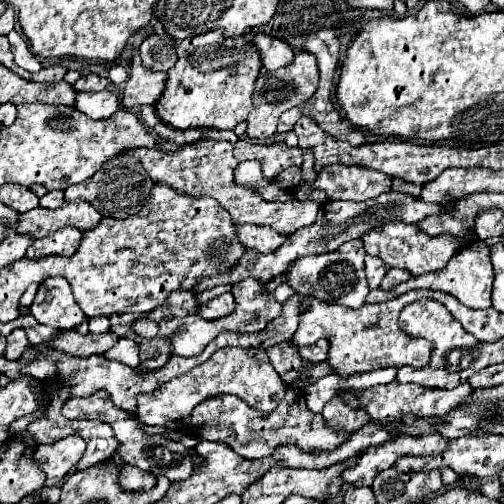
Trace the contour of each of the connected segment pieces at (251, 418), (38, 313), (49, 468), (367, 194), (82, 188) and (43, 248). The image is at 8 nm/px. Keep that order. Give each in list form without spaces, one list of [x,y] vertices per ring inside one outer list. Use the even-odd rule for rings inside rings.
[[[288,388],[280,406],[276,406],[272,412],[266,414],[258,414],[258,410],[246,406],[246,402],[230,394],[226,398],[212,398],[210,402],[202,402],[202,406],[194,410],[190,418],[190,430],[204,440],[228,444],[236,454],[244,456],[246,460],[266,458],[278,446],[284,444],[294,444],[306,454],[336,450],[340,444],[344,444],[350,438],[348,432],[326,426],[322,414],[312,414],[306,408],[304,392],[298,388]]]
[[[46,278],[34,298],[30,314],[46,326],[56,330],[72,330],[82,322],[82,310],[72,298],[66,278]]]
[[[78,436],[64,438],[54,446],[38,446],[34,460],[40,470],[46,474],[44,486],[56,486],[68,474],[68,470],[82,458],[86,442]]]
[[[326,166],[314,188],[324,190],[330,200],[370,200],[390,192],[392,178],[360,166]]]
[[[118,156],[108,160],[104,166],[92,178],[88,178],[88,182],[82,182],[78,186],[70,186],[70,190],[66,190],[66,200],[84,200],[88,204],[92,204],[102,216],[108,218],[128,218],[132,214],[138,214],[142,204],[146,202],[146,198],[150,196],[150,190],[154,188],[154,180],[146,174],[146,170],[142,168],[140,160],[134,156]]]
[[[68,226],[66,230],[58,230],[54,234],[50,234],[50,238],[34,240],[26,250],[26,258],[72,256],[80,246],[80,238],[82,238],[80,230],[70,230],[70,226]]]

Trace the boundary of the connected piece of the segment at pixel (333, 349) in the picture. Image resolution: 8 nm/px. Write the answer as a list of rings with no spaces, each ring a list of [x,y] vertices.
[[[406,292],[390,302],[382,304],[364,304],[358,310],[350,310],[344,306],[334,306],[320,302],[316,298],[306,298],[306,314],[302,314],[302,322],[292,338],[296,346],[306,346],[312,342],[318,342],[320,338],[326,338],[330,342],[328,348],[328,364],[334,372],[338,372],[342,378],[348,378],[352,374],[362,374],[378,368],[388,368],[388,366],[412,366],[412,368],[422,368],[428,366],[430,356],[432,356],[432,342],[428,340],[418,340],[412,336],[406,336],[400,326],[398,326],[398,314],[400,310],[414,302],[418,298],[418,292]]]

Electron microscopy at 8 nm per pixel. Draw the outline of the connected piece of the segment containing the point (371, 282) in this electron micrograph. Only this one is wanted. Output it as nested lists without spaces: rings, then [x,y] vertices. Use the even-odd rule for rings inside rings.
[[[366,256],[364,262],[366,262],[366,282],[368,282],[368,286],[378,288],[384,274],[388,272],[388,266],[376,256]]]

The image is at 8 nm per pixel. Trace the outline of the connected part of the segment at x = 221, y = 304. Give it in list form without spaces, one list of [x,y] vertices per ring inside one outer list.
[[[230,292],[206,302],[204,306],[200,306],[198,314],[200,318],[204,320],[216,320],[216,318],[222,318],[222,316],[228,316],[234,312],[234,296]]]

